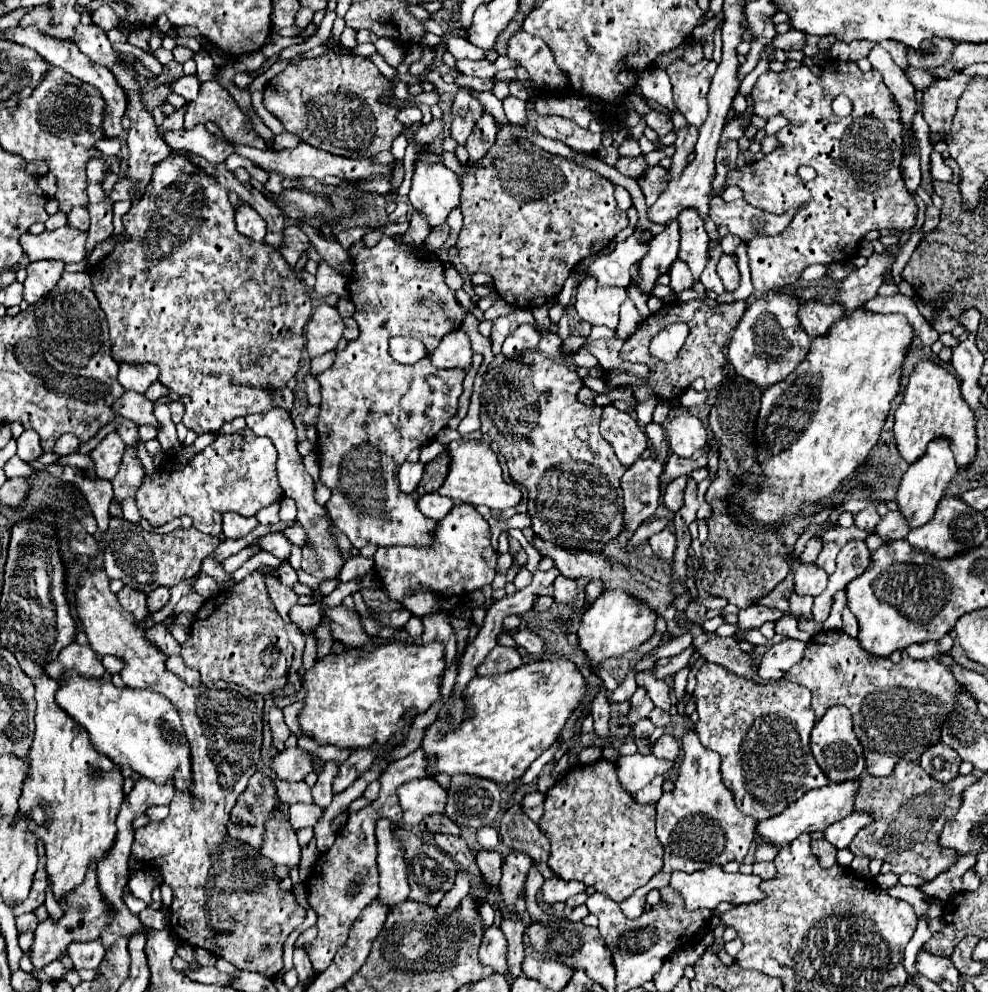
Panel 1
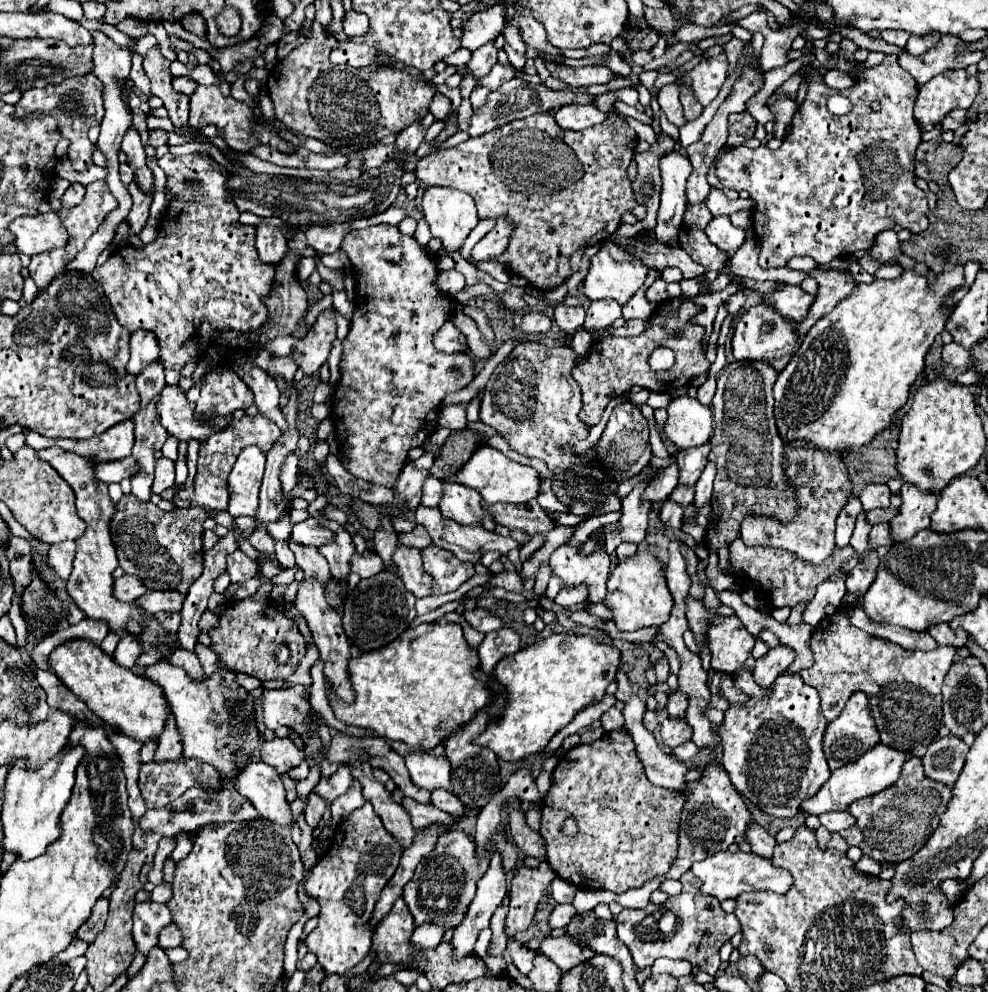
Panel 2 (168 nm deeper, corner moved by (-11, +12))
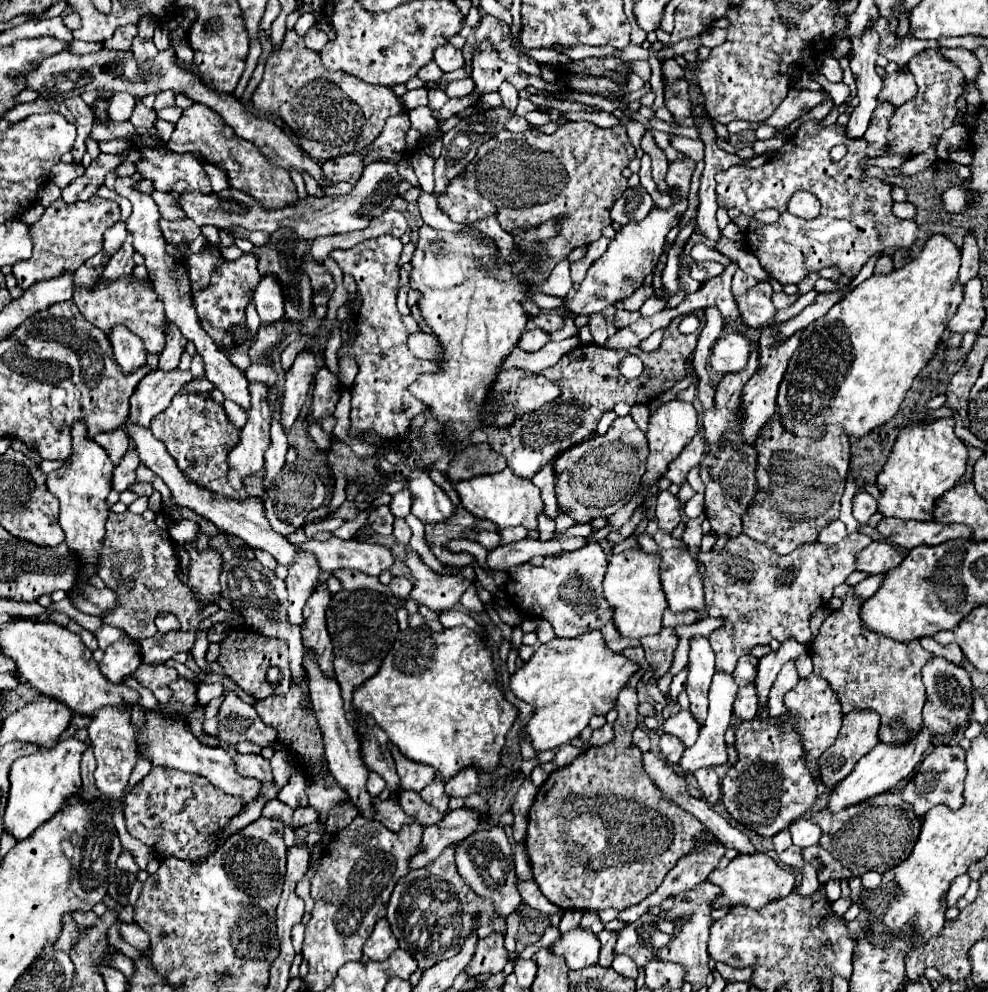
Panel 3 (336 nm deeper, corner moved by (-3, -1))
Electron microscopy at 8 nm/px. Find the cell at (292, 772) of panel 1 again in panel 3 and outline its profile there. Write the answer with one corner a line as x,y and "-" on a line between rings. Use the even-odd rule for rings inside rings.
237,754
233,758
233,762
235,762
235,770
241,776
249,776
249,778
255,778
259,782
273,780
269,760
265,760
261,754

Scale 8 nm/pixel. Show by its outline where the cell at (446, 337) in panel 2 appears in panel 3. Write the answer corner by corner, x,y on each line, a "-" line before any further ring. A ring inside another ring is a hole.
415,332
409,334
407,346
411,350
413,356
421,358
421,360
433,360
435,362
435,336
427,334
427,332

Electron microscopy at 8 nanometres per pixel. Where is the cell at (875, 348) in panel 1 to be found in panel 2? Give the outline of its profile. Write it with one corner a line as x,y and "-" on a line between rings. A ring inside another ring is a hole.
947,263
943,273
937,275
937,283
931,285
931,289
927,291
927,279
919,273
913,273
913,271
905,271
899,279
893,279
893,281
885,281
885,279
875,279
873,283
869,285
861,285
859,291
855,291
855,295
849,295
847,299
843,299
827,317
819,319
819,323
815,323
809,333
805,335
799,351
795,351
795,355
791,357
791,361
787,363
787,367
779,373
777,377
777,383
773,387
773,395
775,395
775,419
777,419
777,429
779,429
779,435
783,437
785,443
795,443
799,439
807,439
811,441
819,451
829,451
829,453
837,453
837,451
851,451
851,449
861,449
863,445
871,443
875,439
877,433
881,433
883,429
889,427
893,415
897,409
901,409
905,403
907,403
907,397
909,397
909,387
911,383
917,379
917,375
921,373
923,369
923,357
927,353
927,349
931,347
935,335
939,335
945,327
945,321
947,321
947,315
951,313
951,309
943,309
943,305
953,305
951,301
951,293
955,287
963,285
963,267
961,265
951,265

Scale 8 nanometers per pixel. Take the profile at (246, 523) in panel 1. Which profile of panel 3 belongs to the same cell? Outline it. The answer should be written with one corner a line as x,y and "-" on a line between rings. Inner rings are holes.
249,382
249,394
251,406
245,410
247,422
241,428
241,440
227,456
231,460
231,484
235,488
243,484
243,476
251,476
251,472
263,468
263,454
269,446
271,410
267,404
267,384

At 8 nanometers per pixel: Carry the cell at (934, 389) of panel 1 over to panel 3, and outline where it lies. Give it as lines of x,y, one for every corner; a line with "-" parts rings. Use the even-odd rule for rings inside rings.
945,418
931,424
911,422
901,430
887,464
877,476
877,488
881,492
879,512
883,518
933,520
935,502
965,474
967,446
955,436
953,426
955,422

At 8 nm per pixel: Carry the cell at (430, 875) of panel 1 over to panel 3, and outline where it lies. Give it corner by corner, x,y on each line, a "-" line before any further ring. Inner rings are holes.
445,848
439,858
421,868
421,876
405,876
399,880
387,906
387,922
399,940
399,948
409,950
421,970
431,968
437,960
455,956
473,930
477,938
493,932
505,934
507,930
507,916
495,912
491,900
477,896
463,882
455,868
451,848

